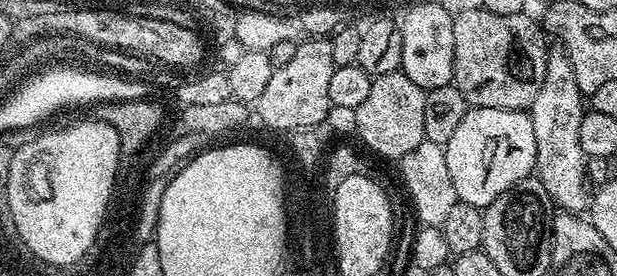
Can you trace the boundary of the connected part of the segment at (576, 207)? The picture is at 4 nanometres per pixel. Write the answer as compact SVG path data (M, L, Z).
M551 48L547 52L544 81L540 91L528 110L532 119L536 140L535 172L538 180L544 184L551 202L563 212L581 214L587 210L590 197L587 193L586 156L579 145L580 119L586 112L584 95L576 83L565 49Z

